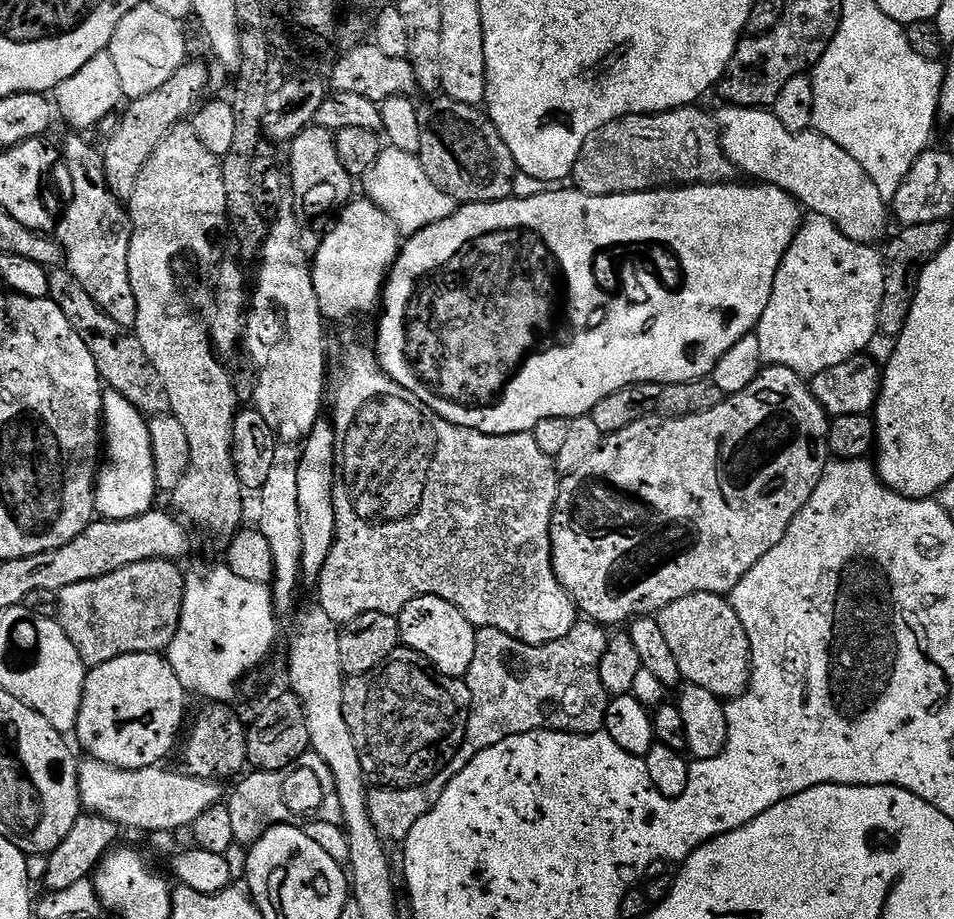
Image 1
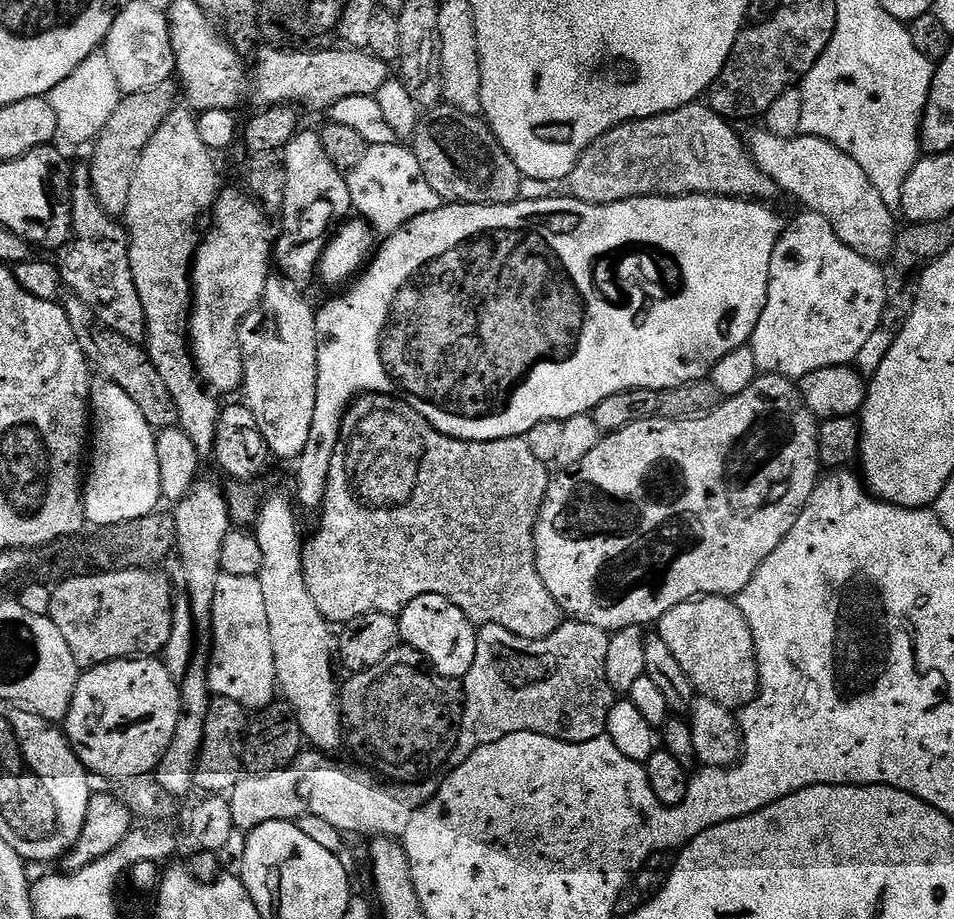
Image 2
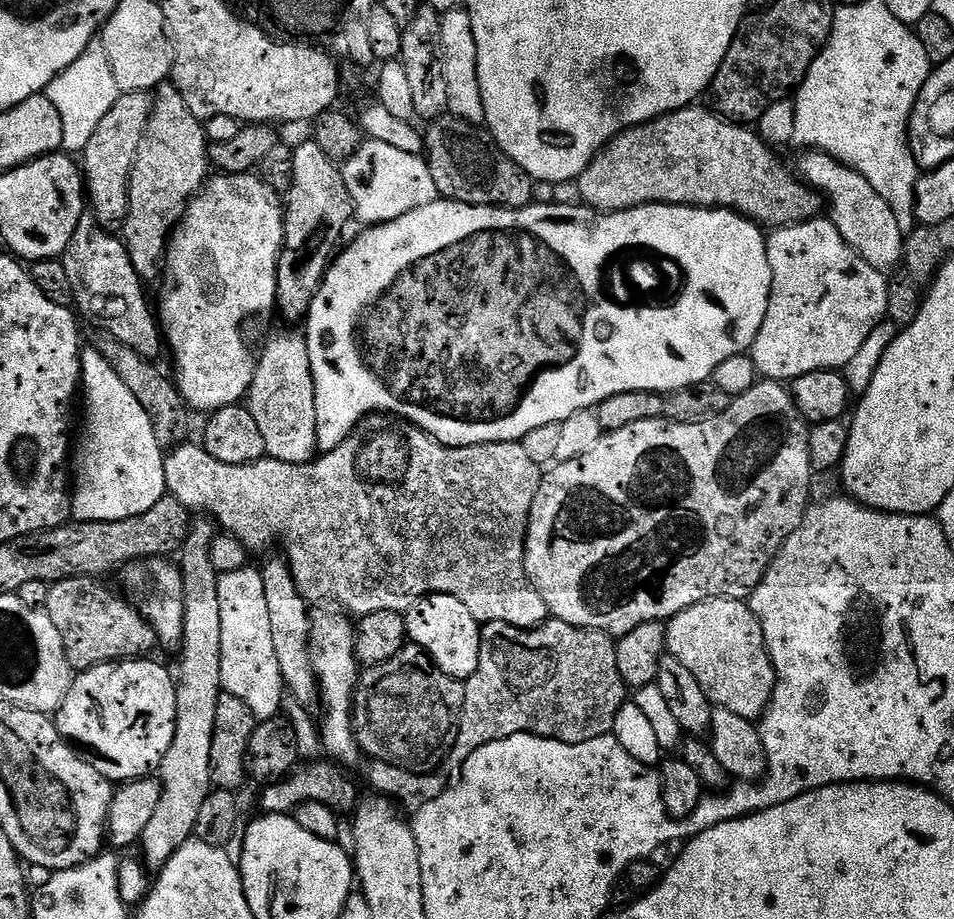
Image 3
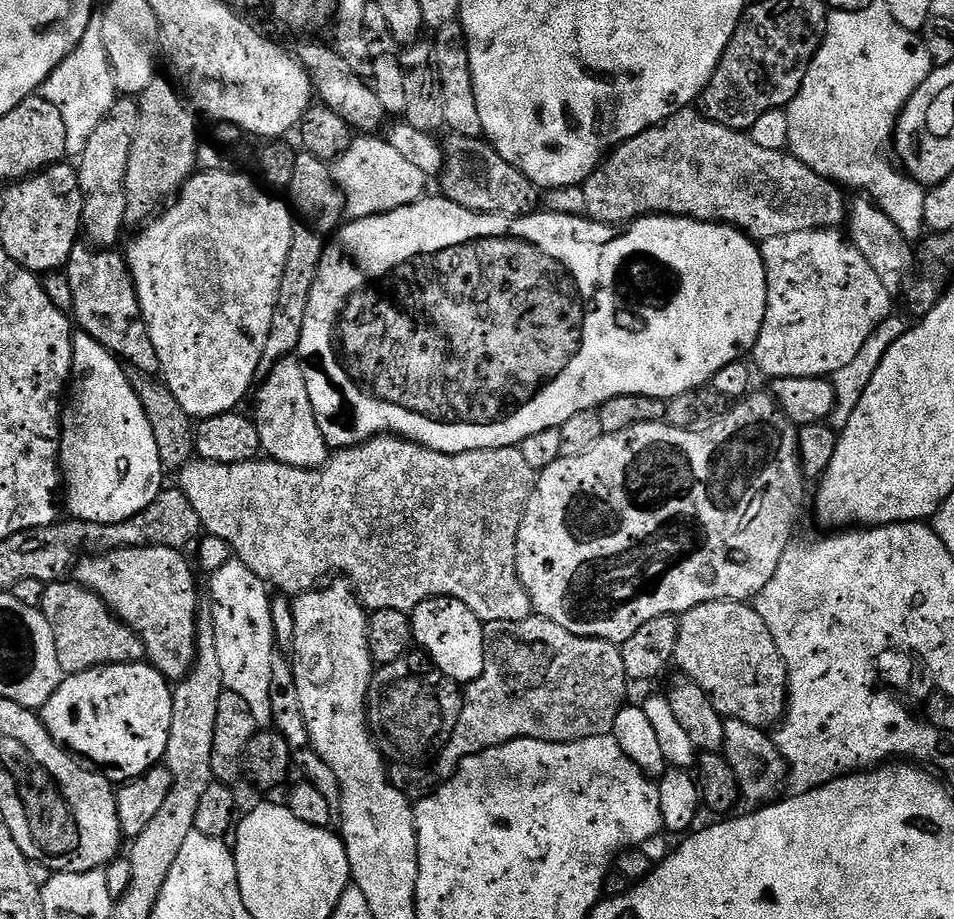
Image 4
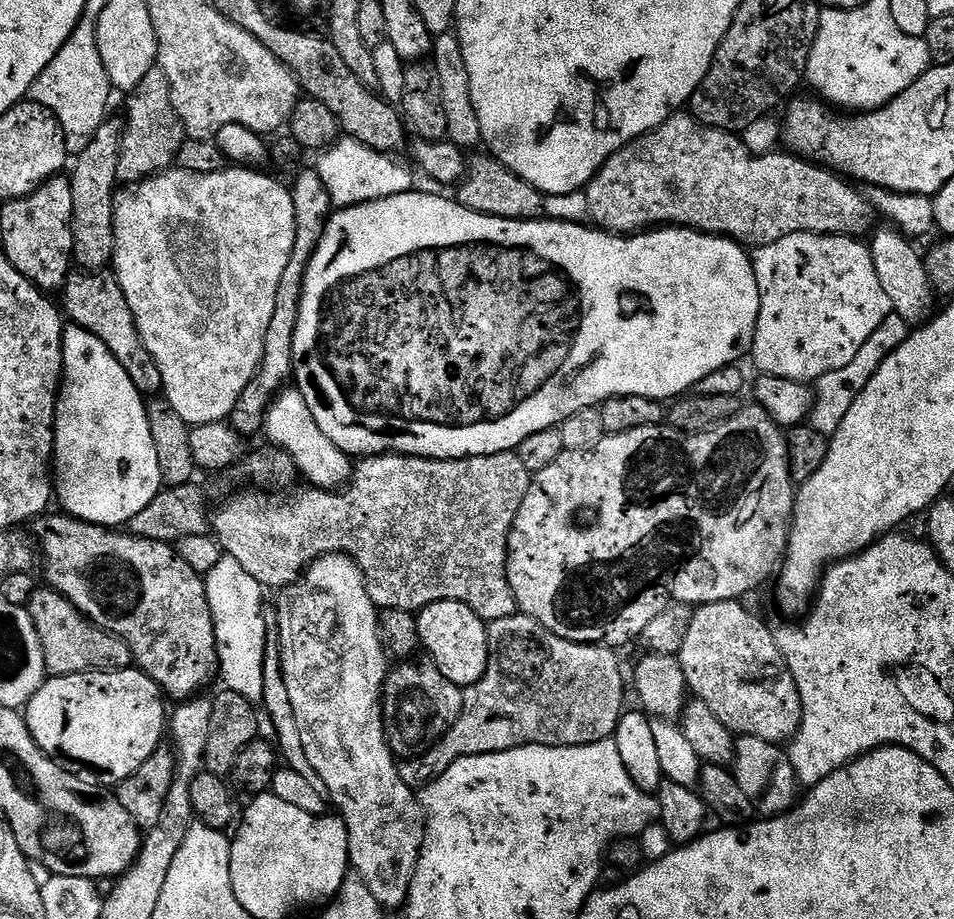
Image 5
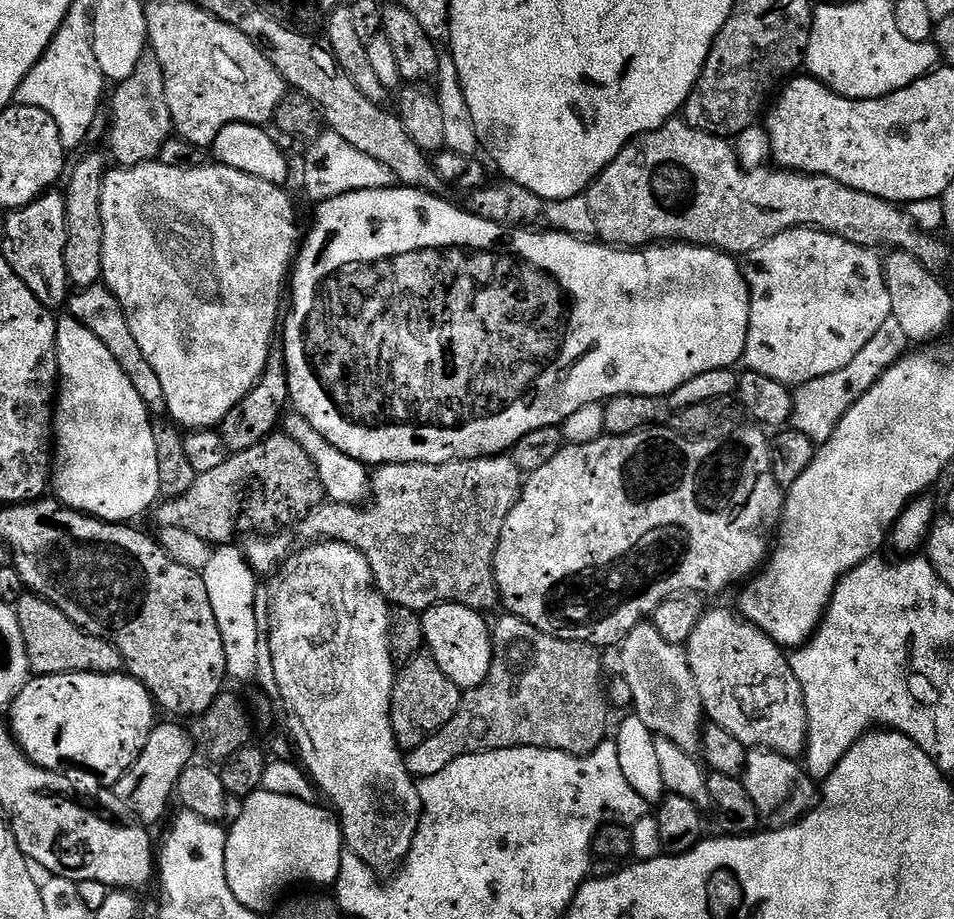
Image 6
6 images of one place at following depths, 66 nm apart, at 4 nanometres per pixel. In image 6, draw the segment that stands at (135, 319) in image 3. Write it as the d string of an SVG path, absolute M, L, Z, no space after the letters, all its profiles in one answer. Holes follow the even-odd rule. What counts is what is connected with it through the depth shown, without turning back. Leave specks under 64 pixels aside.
M103 283L73 291L66 304L66 312L78 322L82 322L82 326L86 326L86 330L90 330L90 334L94 334L94 338L98 338L98 342L102 342L102 346L106 346L110 354L114 354L114 362L122 366L122 374L130 378L130 386L138 390L149 413L156 418L163 417L168 407L166 406L166 394L162 390L162 382L158 379L154 366L146 362L146 354L142 354L142 349L138 346L134 334L130 334L130 322L126 322L126 314L118 298L114 298L112 291L104 287Z

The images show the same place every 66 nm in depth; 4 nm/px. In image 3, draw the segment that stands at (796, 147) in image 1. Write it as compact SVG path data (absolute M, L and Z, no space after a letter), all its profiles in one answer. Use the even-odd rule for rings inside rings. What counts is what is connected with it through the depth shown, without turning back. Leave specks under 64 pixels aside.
M815 150L805 151L801 156L804 157L794 164L795 171L808 187L815 188L821 197L826 198L826 212L838 234L842 234L844 241L861 258L870 262L870 266L885 274L891 273L904 259L906 235L898 228L898 221L885 199L866 182L862 174L834 157Z

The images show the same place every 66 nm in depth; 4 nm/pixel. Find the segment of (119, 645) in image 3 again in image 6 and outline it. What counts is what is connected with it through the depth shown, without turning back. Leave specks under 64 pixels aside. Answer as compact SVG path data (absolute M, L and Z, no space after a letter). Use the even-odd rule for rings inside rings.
M26 594L14 607L28 643L28 657L36 676L71 672L93 672L103 676L115 676L125 671L122 654L113 644L74 626L74 622L70 622L70 618L62 614L62 610L58 610L40 596Z

